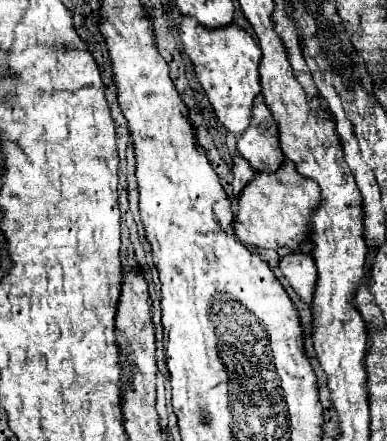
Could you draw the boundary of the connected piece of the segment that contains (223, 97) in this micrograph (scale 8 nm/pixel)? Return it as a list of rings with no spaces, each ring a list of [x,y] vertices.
[[[188,16],[182,18],[180,38],[218,120],[232,134],[240,136],[250,124],[252,102],[262,92],[258,74],[258,66],[262,60],[260,46],[246,30],[236,24],[230,24],[230,28],[218,28],[218,32],[206,32],[206,28],[202,28],[194,18]]]

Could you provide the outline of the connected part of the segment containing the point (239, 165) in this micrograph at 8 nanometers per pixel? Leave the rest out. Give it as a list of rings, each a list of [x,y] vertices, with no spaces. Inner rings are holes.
[[[238,154],[238,156],[234,156],[234,168],[232,168],[232,172],[234,172],[234,182],[232,182],[232,186],[234,186],[234,198],[238,198],[238,194],[244,190],[244,186],[254,178],[254,170]]]

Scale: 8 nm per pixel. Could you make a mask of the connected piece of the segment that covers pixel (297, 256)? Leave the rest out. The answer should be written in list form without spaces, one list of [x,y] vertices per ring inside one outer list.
[[[300,252],[288,254],[288,256],[280,258],[280,270],[284,272],[290,286],[296,290],[300,300],[304,304],[312,306],[314,286],[316,286],[316,280],[318,280],[316,264],[312,262],[312,258],[306,256],[306,254],[300,254]]]

